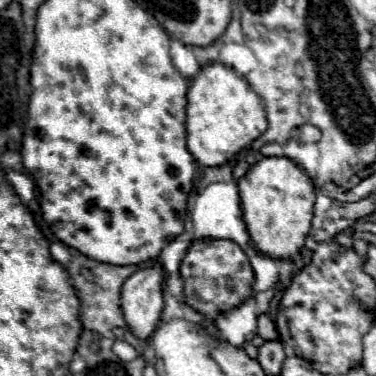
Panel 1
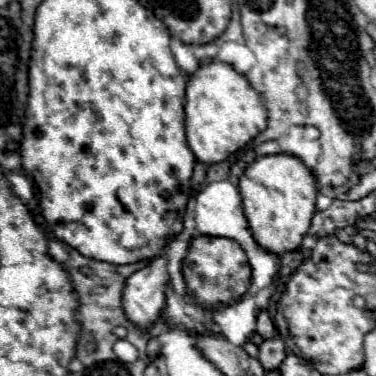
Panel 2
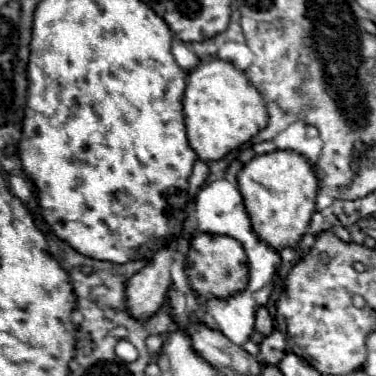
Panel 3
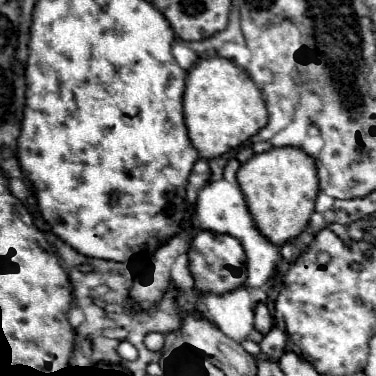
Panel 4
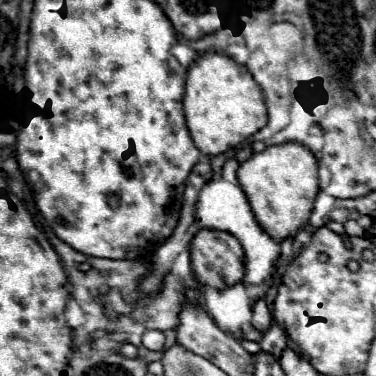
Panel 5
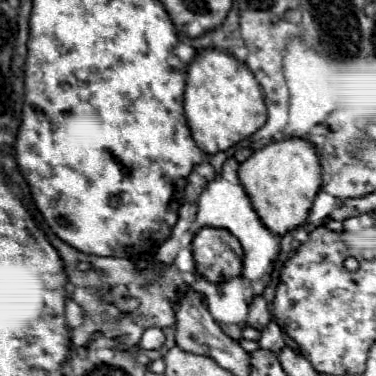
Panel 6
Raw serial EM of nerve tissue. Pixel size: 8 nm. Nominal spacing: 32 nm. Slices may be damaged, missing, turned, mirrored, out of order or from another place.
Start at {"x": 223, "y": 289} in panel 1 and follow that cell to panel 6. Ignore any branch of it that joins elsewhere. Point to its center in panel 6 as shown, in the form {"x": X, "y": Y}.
{"x": 217, "y": 256}

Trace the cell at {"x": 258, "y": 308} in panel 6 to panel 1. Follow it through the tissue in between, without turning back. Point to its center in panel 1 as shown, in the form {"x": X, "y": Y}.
{"x": 266, "y": 329}

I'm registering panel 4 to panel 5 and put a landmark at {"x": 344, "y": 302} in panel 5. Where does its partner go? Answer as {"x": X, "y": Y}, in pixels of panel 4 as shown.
{"x": 344, "y": 302}

